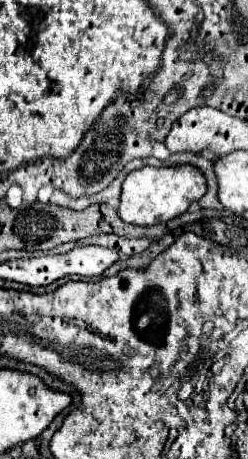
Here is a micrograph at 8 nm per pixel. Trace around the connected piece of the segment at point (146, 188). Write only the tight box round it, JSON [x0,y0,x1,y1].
[118,165,206,227]

